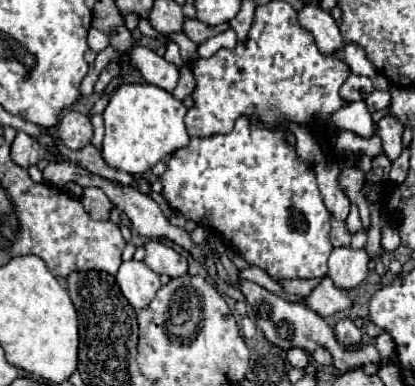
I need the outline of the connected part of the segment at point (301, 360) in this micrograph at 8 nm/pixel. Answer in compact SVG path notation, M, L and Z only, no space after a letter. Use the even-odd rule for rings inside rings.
M289 348L289 350L287 350L287 362L289 362L291 366L305 368L307 362L309 362L309 358L307 358L307 354L305 354L303 348Z

